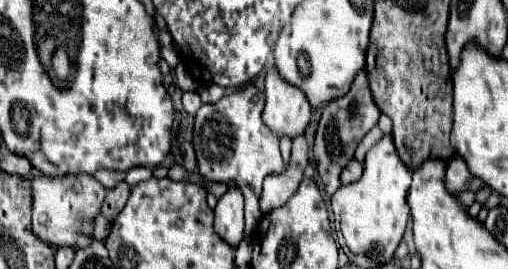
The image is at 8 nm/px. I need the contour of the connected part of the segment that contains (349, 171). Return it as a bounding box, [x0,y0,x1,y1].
[342,159,364,185]

